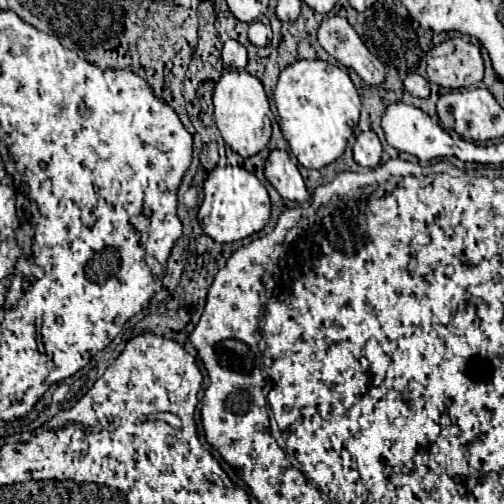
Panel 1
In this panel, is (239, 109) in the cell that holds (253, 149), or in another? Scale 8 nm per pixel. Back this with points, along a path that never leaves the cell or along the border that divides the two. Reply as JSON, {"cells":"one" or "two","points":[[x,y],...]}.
{"cells":"one","points":[[248,129]]}

